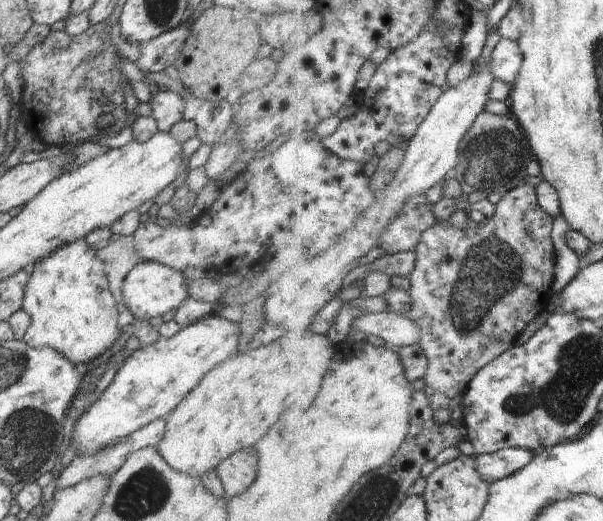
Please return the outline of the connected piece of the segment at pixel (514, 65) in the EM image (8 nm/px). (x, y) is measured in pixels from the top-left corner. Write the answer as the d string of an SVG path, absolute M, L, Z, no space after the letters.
M502 37L492 51L492 68L497 80L515 84L525 61L524 51L518 40Z

